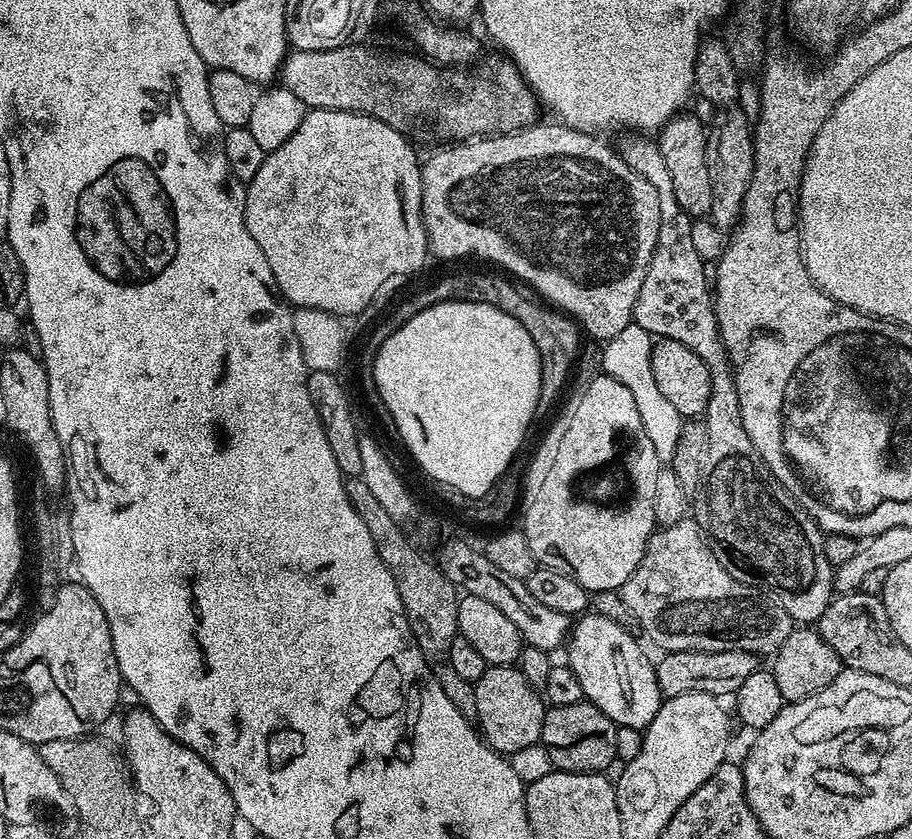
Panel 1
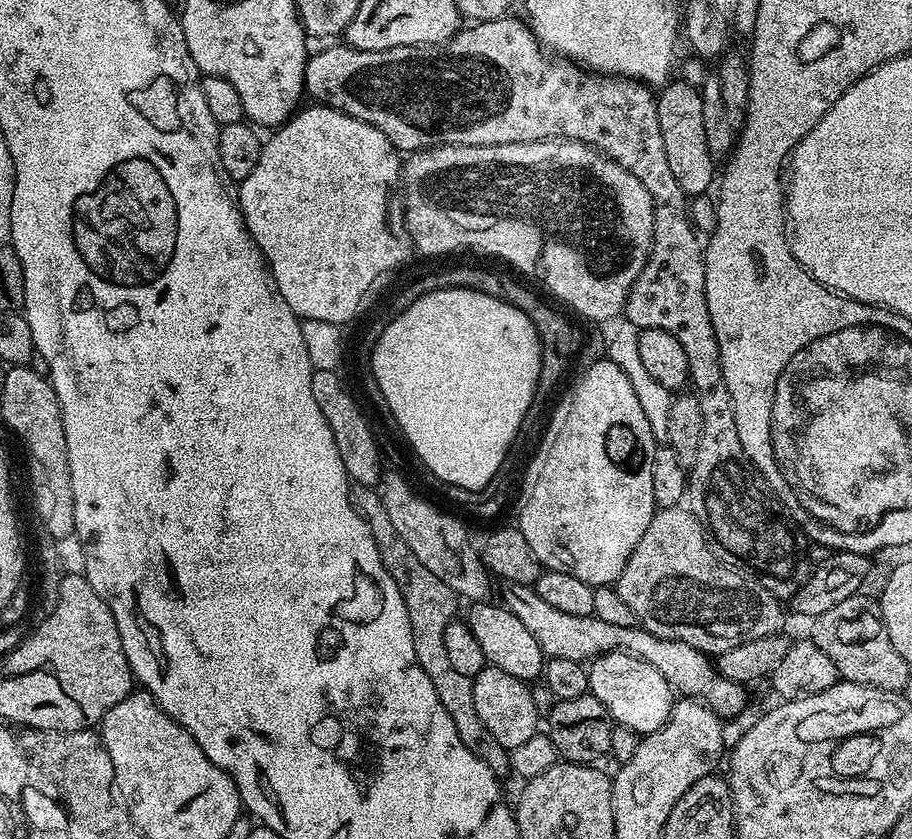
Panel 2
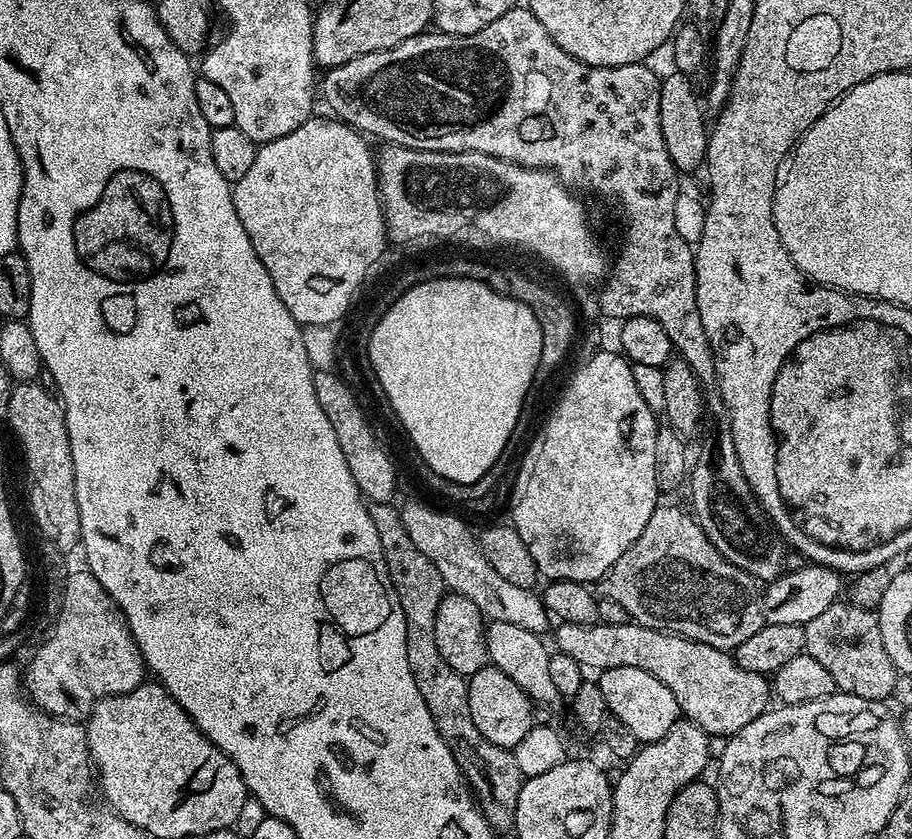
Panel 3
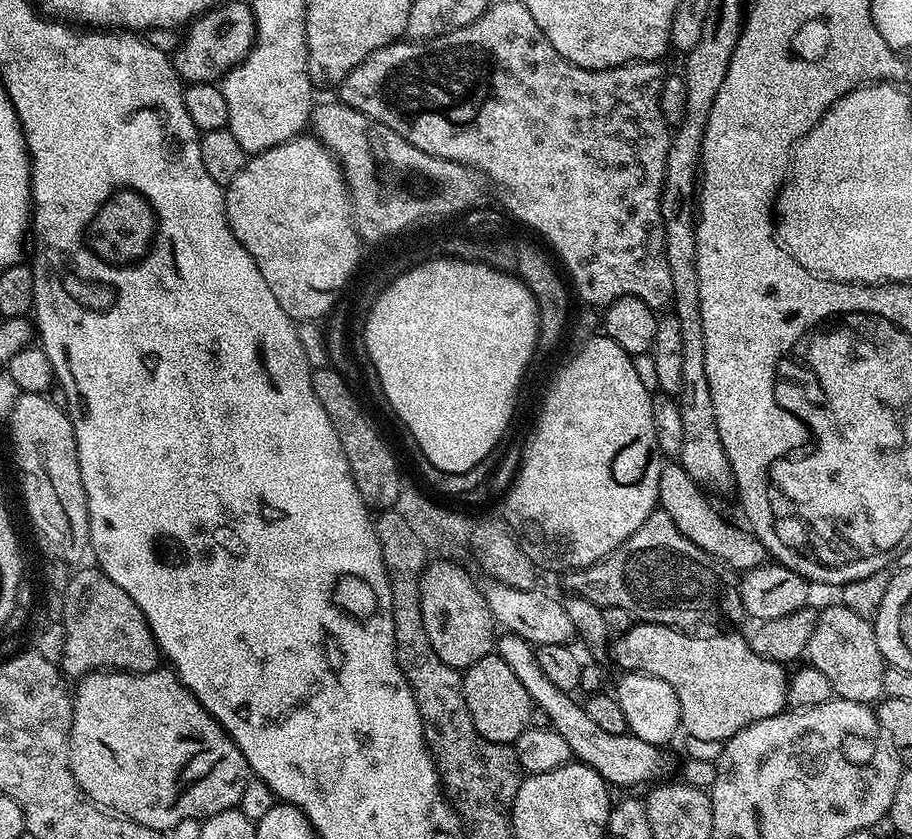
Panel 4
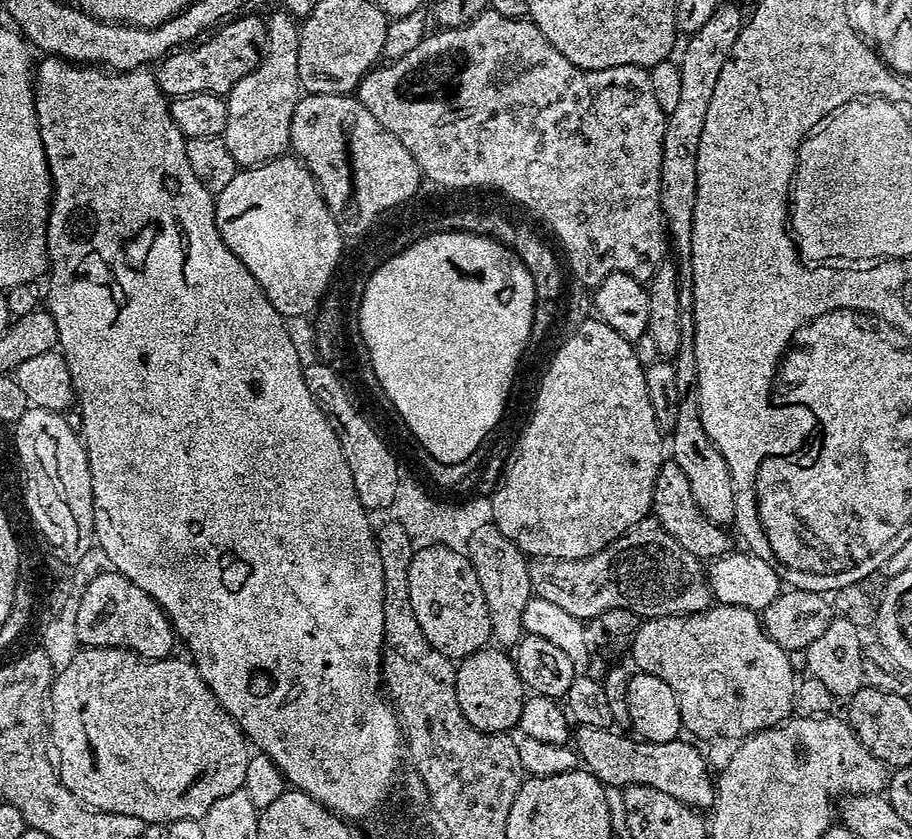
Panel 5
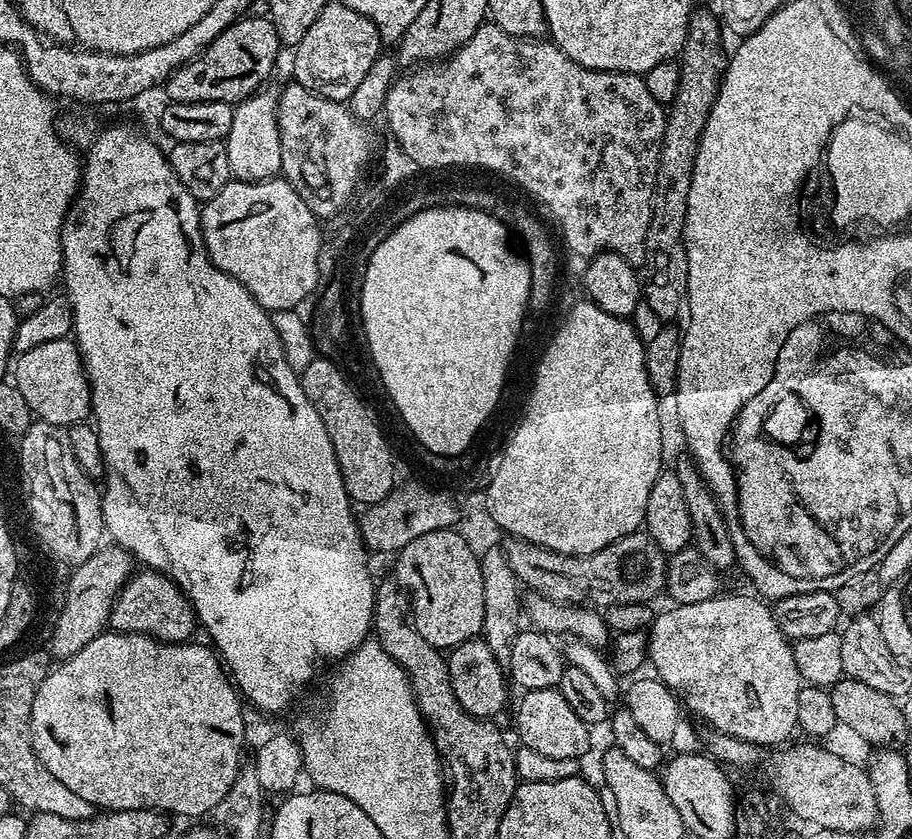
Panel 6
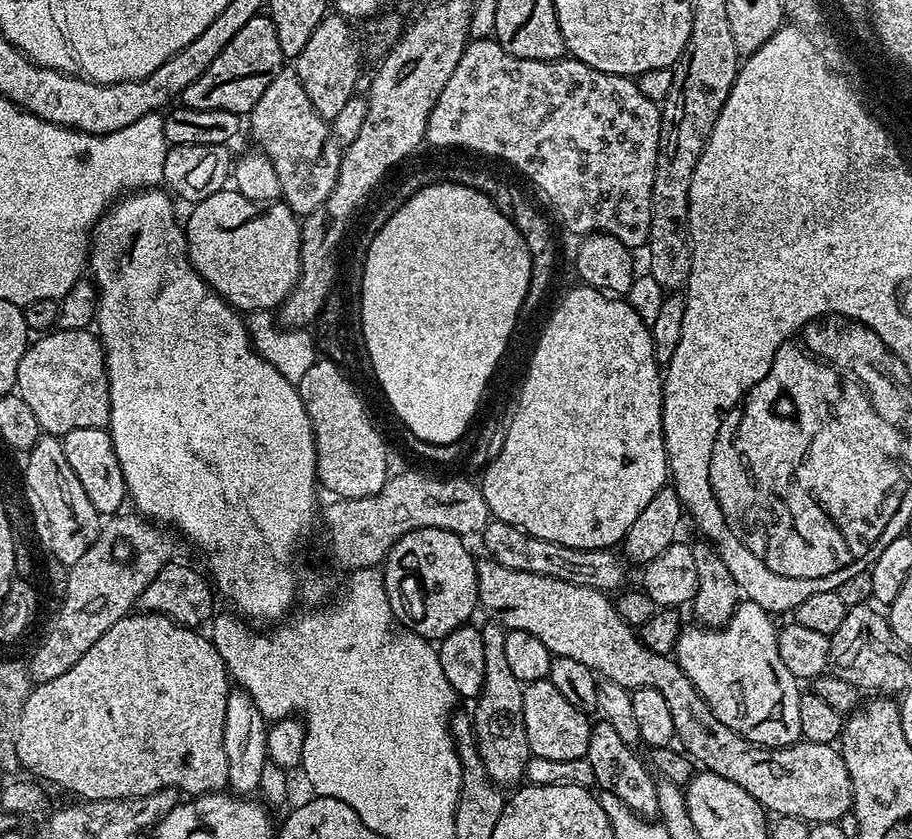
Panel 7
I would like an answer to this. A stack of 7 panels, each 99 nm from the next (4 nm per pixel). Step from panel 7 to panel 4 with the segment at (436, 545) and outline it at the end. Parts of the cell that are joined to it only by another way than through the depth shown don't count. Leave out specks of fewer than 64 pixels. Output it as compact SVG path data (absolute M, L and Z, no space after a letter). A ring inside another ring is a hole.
M446 560L429 563L420 576L420 605L430 646L434 646L434 654L446 666L466 670L474 662L493 655L498 625L490 614L490 606L486 606L481 585L460 565Z

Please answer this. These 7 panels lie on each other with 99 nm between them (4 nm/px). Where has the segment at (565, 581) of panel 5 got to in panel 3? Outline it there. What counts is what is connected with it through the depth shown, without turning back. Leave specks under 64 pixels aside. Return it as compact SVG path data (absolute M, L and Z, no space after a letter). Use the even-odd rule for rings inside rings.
M661 503L650 514L650 522L638 534L634 546L614 562L611 570L599 581L599 595L613 599L624 606L631 619L648 628L657 628L660 632L672 632L676 636L684 636L687 640L697 640L706 646L734 650L750 634L758 634L758 630L766 623L762 610L761 589L756 577L743 572L738 566L731 564L706 538L695 515L691 511L683 512L672 504Z

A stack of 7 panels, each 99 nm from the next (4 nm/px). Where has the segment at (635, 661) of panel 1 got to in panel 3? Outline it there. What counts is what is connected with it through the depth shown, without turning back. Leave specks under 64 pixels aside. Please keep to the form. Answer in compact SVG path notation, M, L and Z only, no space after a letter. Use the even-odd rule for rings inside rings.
M634 666L605 668L599 673L598 683L602 690L602 698L606 698L609 713L616 716L618 722L622 722L622 726L626 726L626 730L630 730L630 734L636 736L637 741L651 742L662 738L681 719L682 713L674 694L670 694L670 690L666 690L666 686L662 686L662 682L654 678L654 674L646 674L646 670L638 670Z

